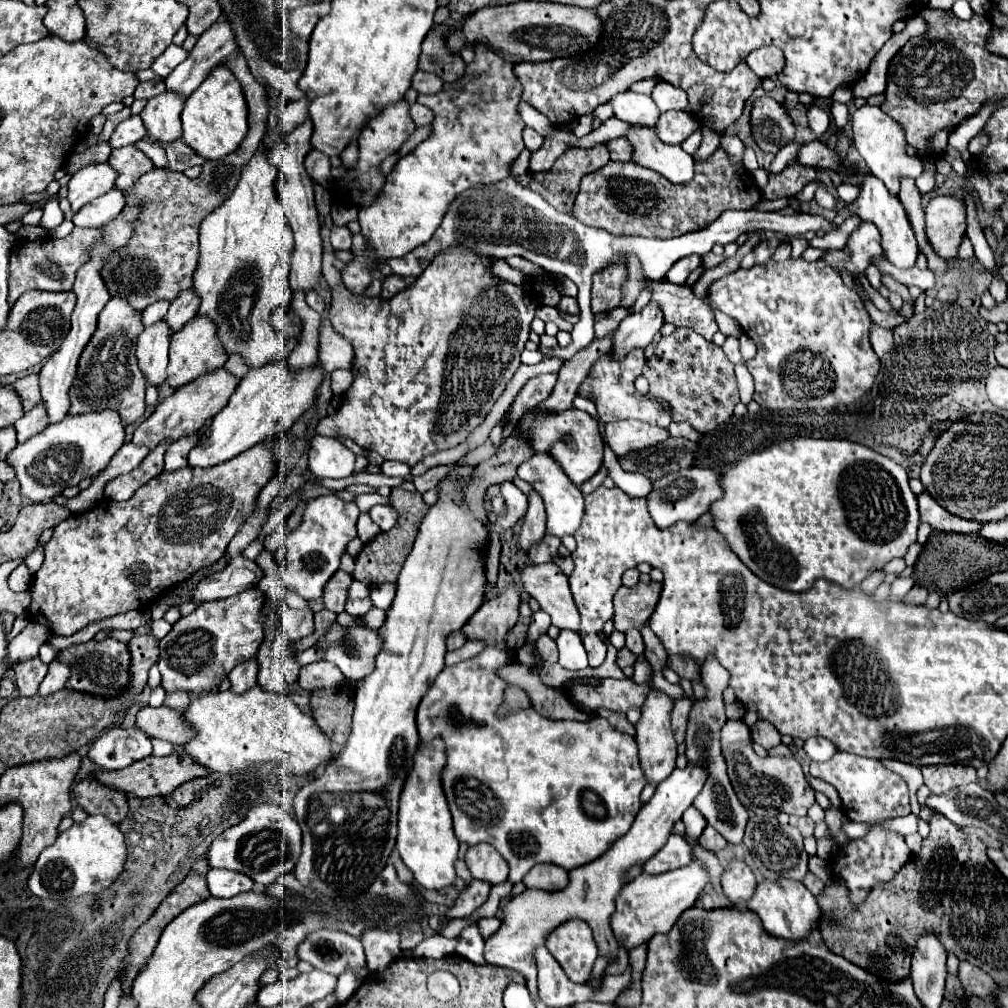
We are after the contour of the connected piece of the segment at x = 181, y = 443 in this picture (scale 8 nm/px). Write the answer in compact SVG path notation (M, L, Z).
M183 437L167 447L165 451L165 471L177 471L187 467L187 455L195 447L197 437Z

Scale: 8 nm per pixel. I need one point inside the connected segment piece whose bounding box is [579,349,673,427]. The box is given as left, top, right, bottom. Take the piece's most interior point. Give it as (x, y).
(611, 382)

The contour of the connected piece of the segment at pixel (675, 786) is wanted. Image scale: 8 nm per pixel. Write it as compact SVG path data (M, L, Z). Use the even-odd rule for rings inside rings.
M687 763L685 769L675 769L665 781L661 781L661 785L657 785L655 795L647 805L641 807L631 829L623 837L619 837L605 855L583 867L569 871L569 885L563 891L549 893L539 889L525 889L521 895L513 897L503 909L505 917L501 929L495 935L491 935L489 941L485 941L483 949L485 961L491 965L509 967L513 971L523 973L531 997L537 997L537 967L533 961L533 951L545 945L547 933L551 933L557 925L565 923L569 917L579 917L587 921L589 927L593 929L599 955L609 957L609 963L615 963L619 955L619 945L609 927L609 919L615 911L615 897L623 887L623 875L631 865L651 859L665 845L665 841L671 835L673 823L681 819L683 811L701 793L703 783L707 781L707 773L709 771L705 769L705 765L693 765L693 763Z

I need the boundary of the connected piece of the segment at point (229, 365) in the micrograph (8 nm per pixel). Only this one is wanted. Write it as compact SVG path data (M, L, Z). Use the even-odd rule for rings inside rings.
M233 355L233 357L229 357L229 361L225 363L225 371L229 371L233 377L241 379L241 377L249 371L249 367L243 363L243 359L241 359L239 355Z

